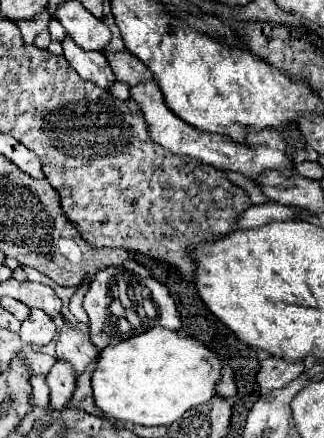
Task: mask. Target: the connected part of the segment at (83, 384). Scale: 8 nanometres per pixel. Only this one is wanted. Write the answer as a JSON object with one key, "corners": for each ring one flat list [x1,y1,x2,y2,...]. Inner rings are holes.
{"corners":[[99,353,96,354,93,361,89,364,83,374,78,376,78,386,76,386,76,392,70,400,70,406,76,406,76,408,82,408,82,410,88,410,90,414,96,414,96,416,107,418,107,416,94,404,94,396,92,396,92,373,96,369,96,361]]}

